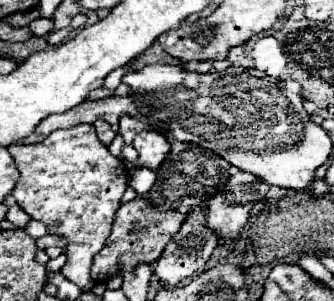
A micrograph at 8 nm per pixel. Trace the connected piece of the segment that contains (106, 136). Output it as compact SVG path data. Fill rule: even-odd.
M99 119L99 121L95 121L93 125L95 125L95 129L97 129L97 137L99 137L105 145L109 145L109 143L115 139L115 131L111 129L111 125L109 125L107 121Z

